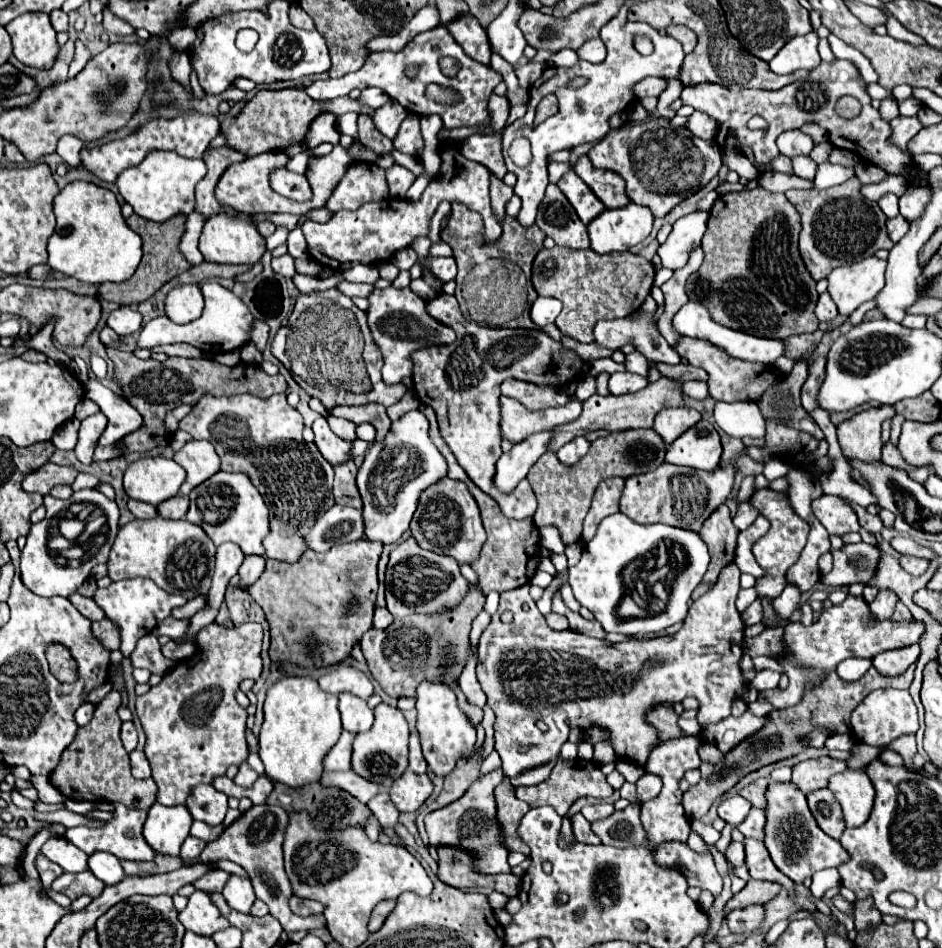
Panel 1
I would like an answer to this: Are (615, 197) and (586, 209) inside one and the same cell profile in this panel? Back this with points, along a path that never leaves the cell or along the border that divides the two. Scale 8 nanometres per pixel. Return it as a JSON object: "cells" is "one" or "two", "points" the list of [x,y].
{"cells":"two","points":[[572,170],[587,184],[587,187],[595,193],[606,208]]}

